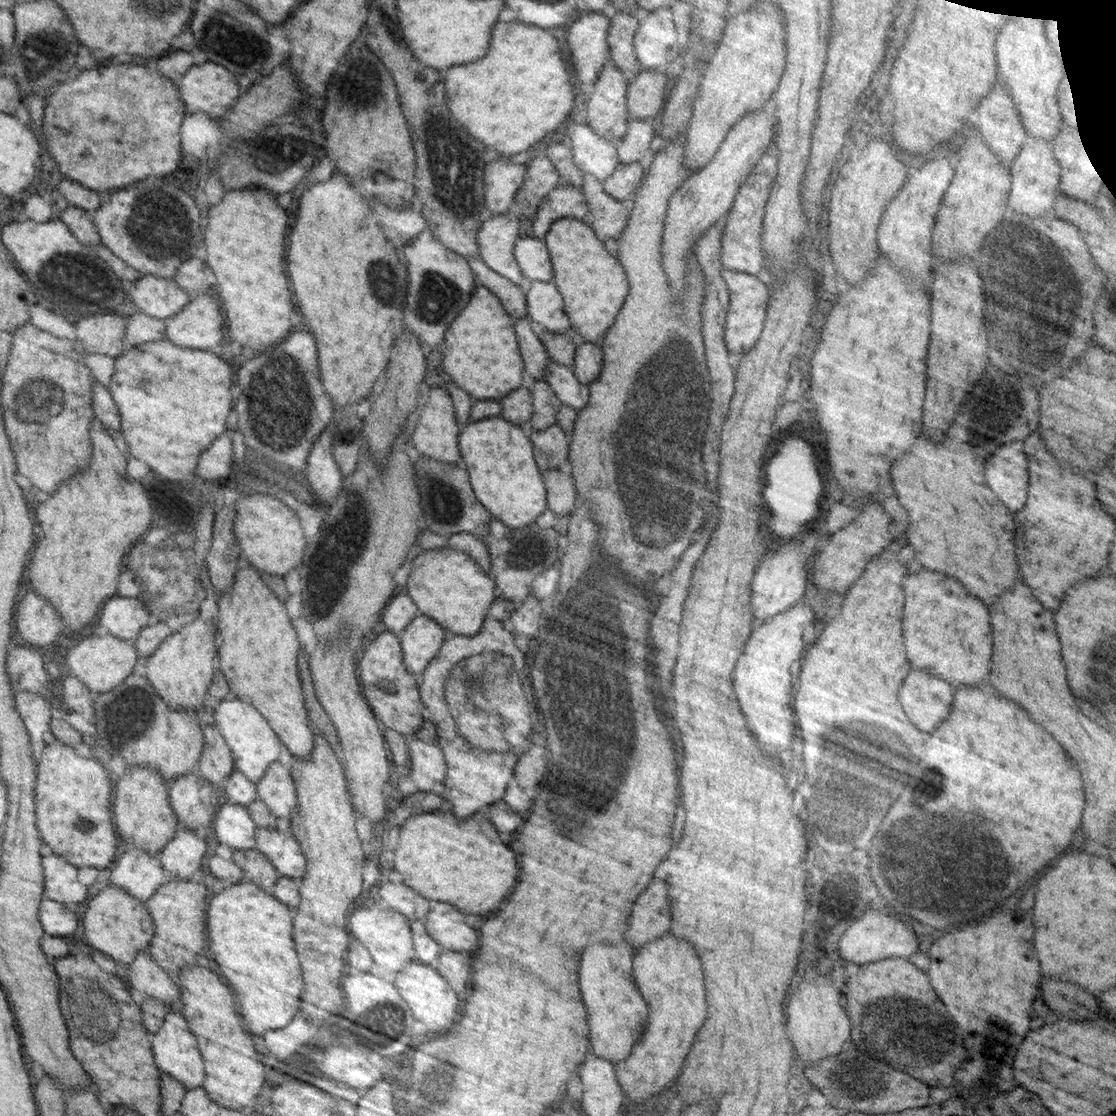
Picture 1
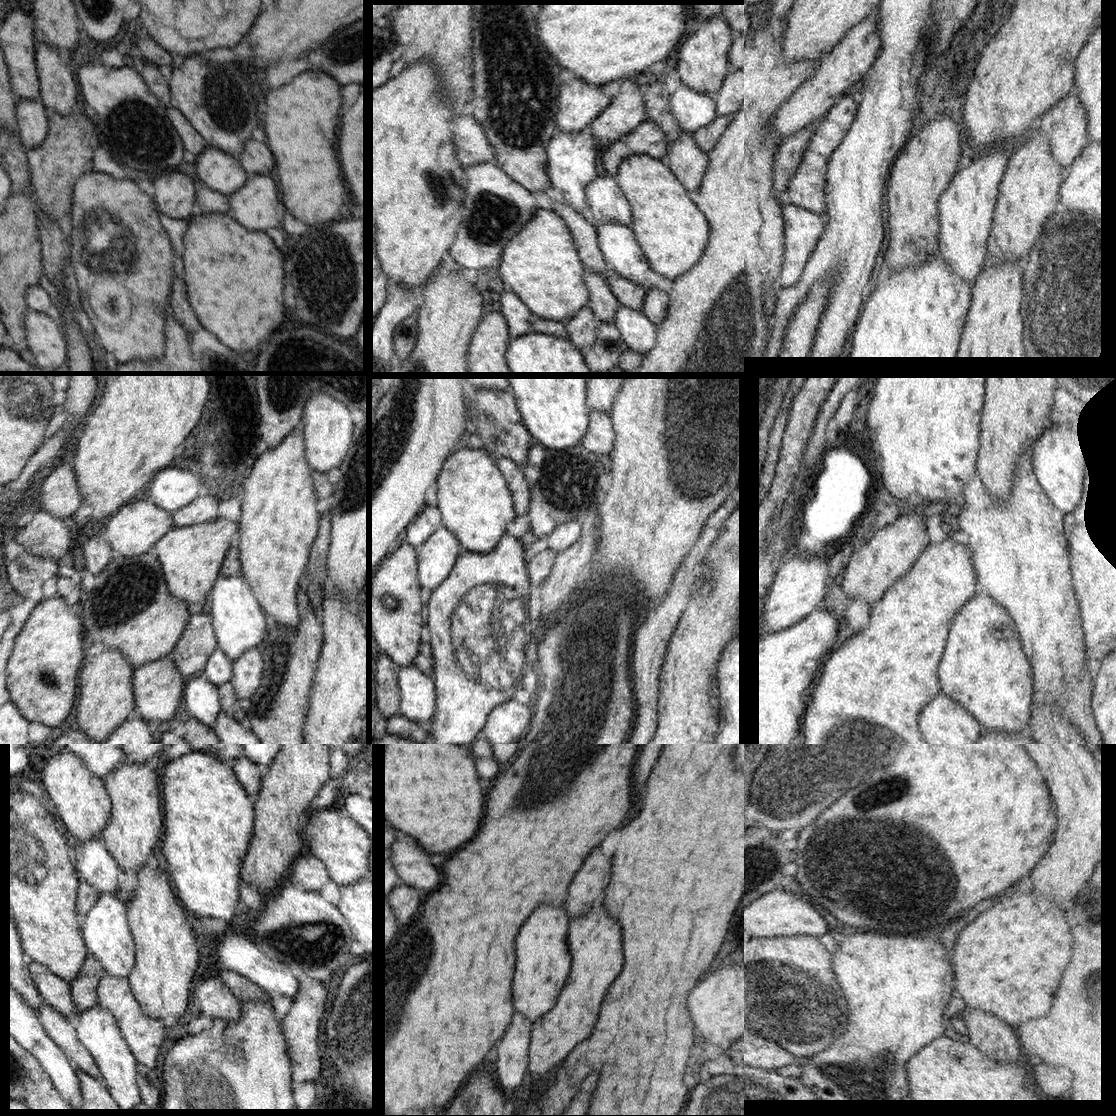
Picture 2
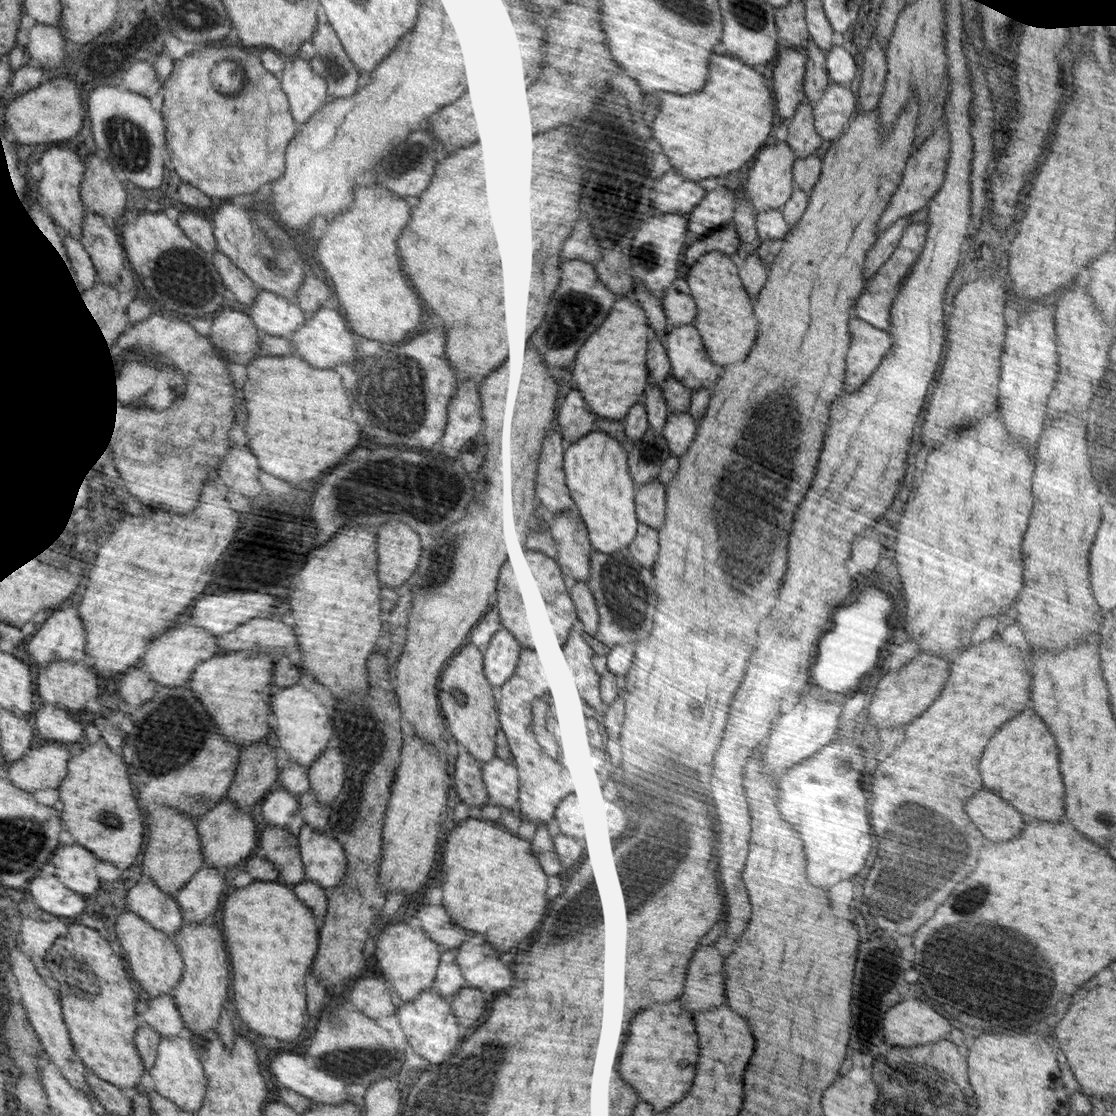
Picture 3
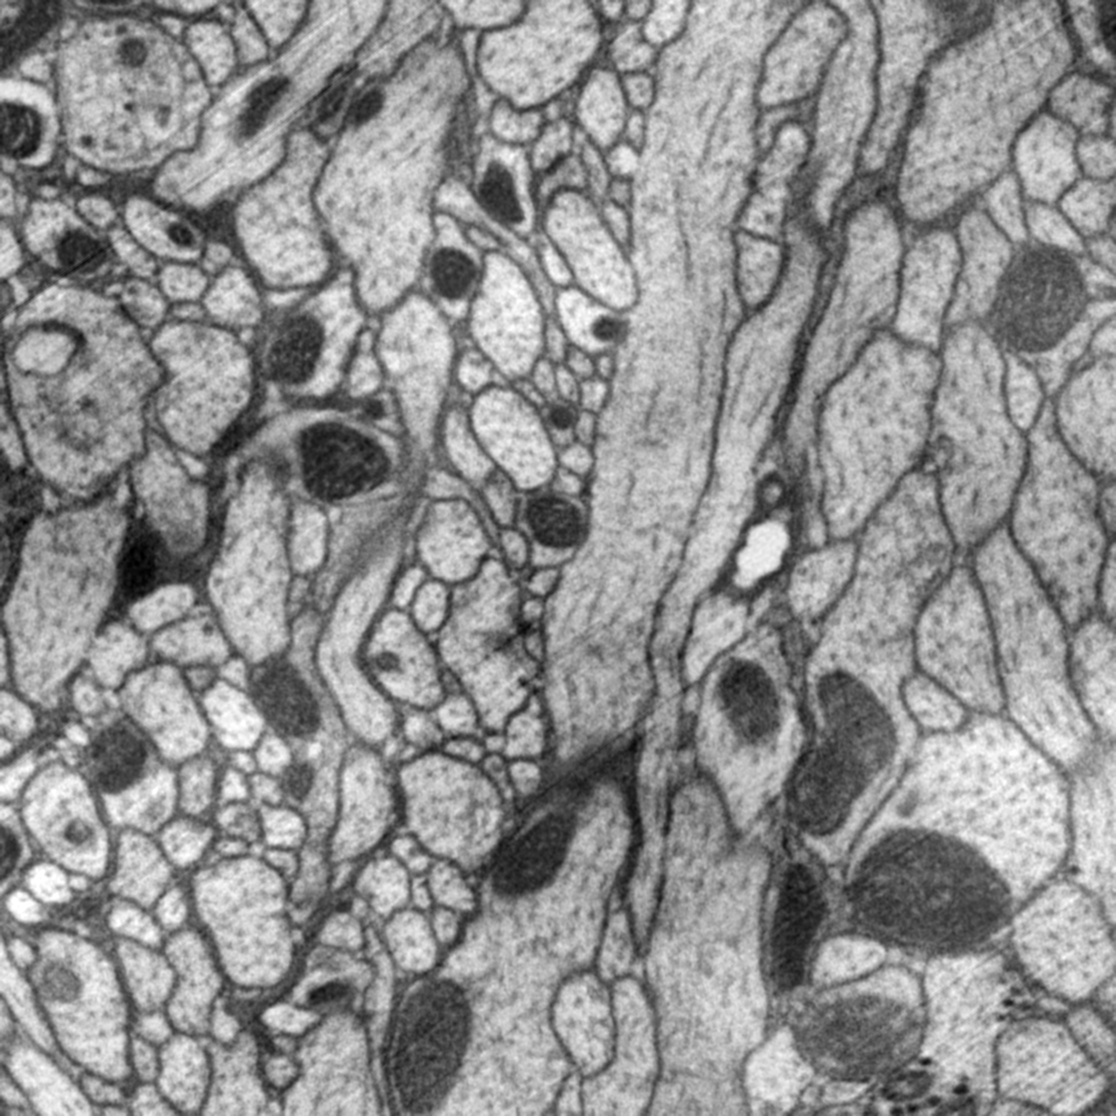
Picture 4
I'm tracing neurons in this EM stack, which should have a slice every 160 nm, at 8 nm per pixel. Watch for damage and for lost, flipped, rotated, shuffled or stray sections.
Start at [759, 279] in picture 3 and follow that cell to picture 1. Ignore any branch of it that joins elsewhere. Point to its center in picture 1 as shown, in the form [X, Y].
[611, 217]

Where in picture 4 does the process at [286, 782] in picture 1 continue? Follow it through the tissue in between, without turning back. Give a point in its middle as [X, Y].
[272, 755]

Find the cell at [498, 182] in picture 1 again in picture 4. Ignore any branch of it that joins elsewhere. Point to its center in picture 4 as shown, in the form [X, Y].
[510, 125]

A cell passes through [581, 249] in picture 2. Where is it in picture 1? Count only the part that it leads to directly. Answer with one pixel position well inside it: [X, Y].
[514, 300]

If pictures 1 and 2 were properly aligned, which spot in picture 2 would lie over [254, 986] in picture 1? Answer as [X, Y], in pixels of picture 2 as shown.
[205, 872]

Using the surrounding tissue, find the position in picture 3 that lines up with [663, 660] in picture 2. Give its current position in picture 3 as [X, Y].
[741, 770]

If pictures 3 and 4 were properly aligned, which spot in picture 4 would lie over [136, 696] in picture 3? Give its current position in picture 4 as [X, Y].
[83, 707]

